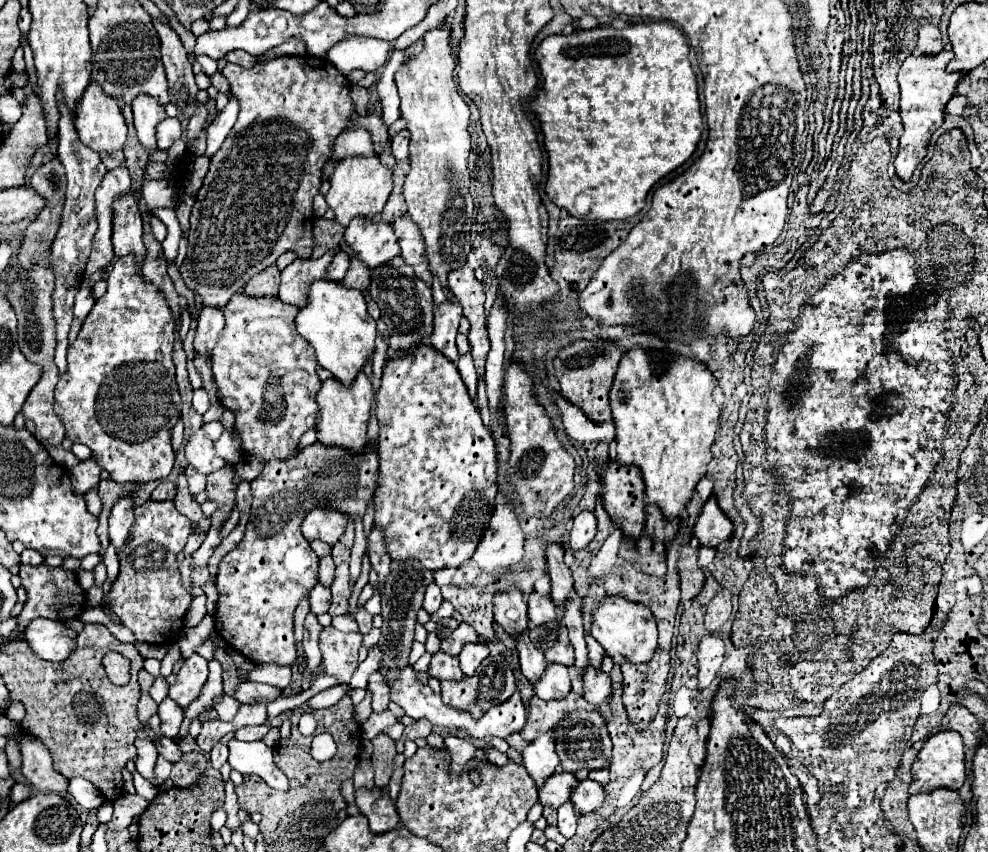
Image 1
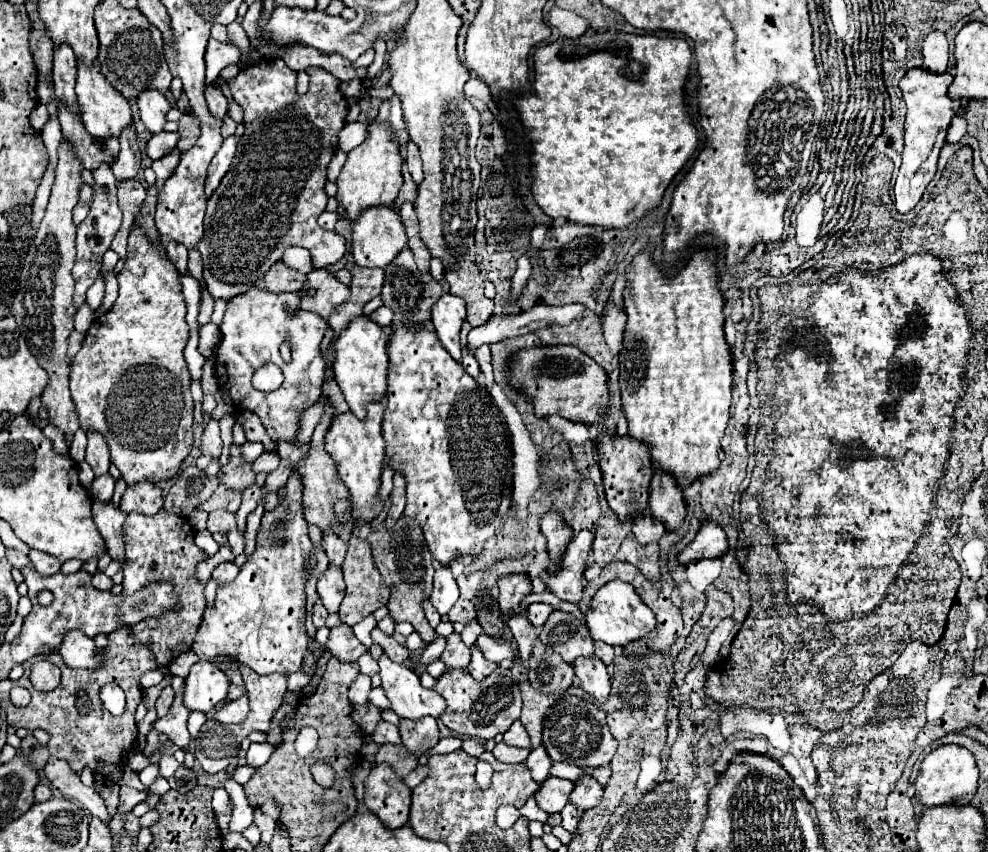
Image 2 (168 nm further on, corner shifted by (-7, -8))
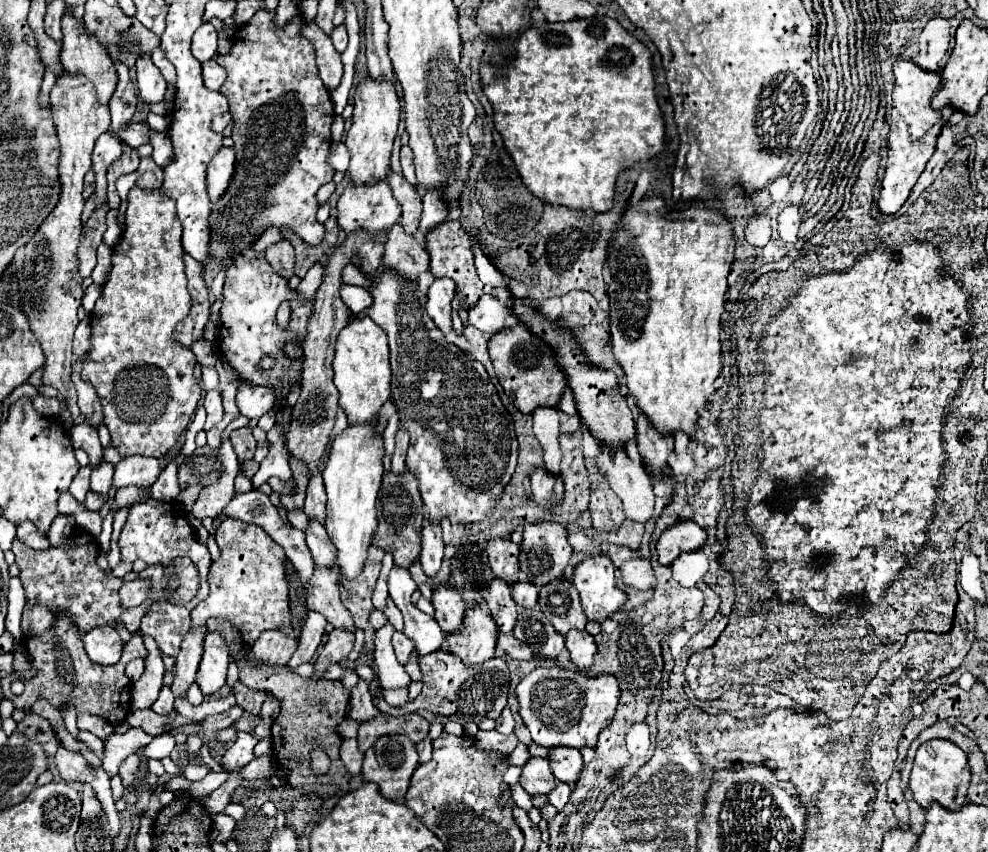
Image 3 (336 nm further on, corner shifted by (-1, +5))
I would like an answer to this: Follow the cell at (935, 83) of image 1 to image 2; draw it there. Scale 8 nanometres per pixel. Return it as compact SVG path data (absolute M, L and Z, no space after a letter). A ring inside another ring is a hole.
M923 68L909 70L901 82L899 88L903 92L903 100L907 104L905 114L905 148L903 148L903 164L899 168L893 194L895 194L895 210L899 214L911 212L917 202L921 200L927 184L933 180L937 172L937 158L945 144L947 128L951 118L957 114L955 108L959 108L959 100L951 100L947 90L953 82L953 76L949 72L945 74L931 74Z

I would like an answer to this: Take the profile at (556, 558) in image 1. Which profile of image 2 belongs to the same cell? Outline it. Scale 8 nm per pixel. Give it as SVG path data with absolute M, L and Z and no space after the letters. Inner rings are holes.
M549 510L543 518L541 518L541 532L547 538L547 548L549 548L549 556L551 562L559 562L559 558L563 556L563 550L567 546L567 542L571 540L573 532L571 528L565 524L563 516L559 516L557 512Z

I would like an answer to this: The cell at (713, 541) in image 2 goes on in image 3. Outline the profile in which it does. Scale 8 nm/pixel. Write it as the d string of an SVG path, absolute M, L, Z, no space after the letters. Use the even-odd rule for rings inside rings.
M679 521L667 531L657 541L657 555L661 565L671 565L673 559L677 559L685 551L697 551L705 545L707 541L707 531L697 525L695 521Z

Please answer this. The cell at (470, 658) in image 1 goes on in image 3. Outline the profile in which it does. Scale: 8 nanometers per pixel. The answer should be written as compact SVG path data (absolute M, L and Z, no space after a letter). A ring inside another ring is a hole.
M469 607L465 611L465 627L457 635L449 635L449 651L461 657L465 665L477 665L495 657L497 625L485 609Z

